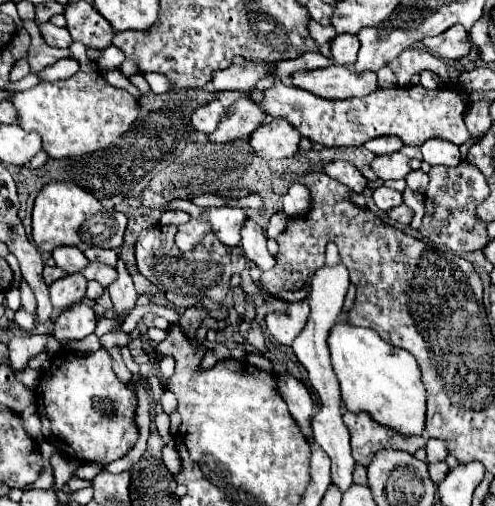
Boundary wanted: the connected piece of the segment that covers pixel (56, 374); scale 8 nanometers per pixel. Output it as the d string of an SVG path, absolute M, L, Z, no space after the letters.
M99 349L93 355L77 355L73 351L61 351L51 359L49 369L41 375L37 389L37 407L41 417L41 431L47 441L51 441L59 453L67 457L75 457L79 461L97 461L111 463L121 459L127 451L131 451L139 439L137 427L137 395L123 383L113 367L113 359L105 349Z

